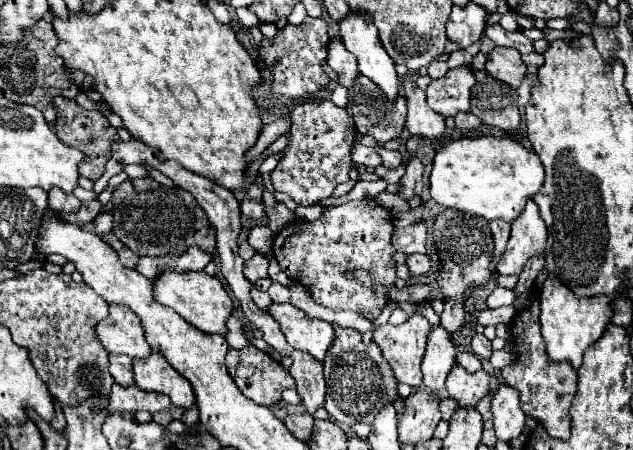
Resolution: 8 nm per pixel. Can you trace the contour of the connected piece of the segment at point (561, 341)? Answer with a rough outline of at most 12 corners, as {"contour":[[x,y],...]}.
{"contour":[[541,285],[541,333],[553,361],[579,369],[615,297]]}

